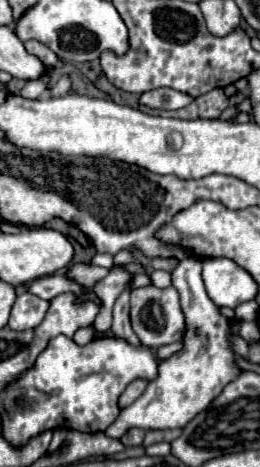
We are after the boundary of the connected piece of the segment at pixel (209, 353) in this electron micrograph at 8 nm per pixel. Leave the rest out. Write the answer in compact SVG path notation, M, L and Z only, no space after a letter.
M192 256L182 260L170 276L172 286L180 294L182 312L188 324L188 330L184 334L184 350L180 354L170 356L168 360L160 360L158 378L146 386L144 394L134 404L120 410L118 418L104 430L108 438L122 438L122 434L132 428L142 430L184 428L222 392L222 388L230 380L234 380L240 374L240 370L234 366L234 352L228 346L230 320L218 312L216 304L212 304L212 300L206 294L200 276L200 260Z

